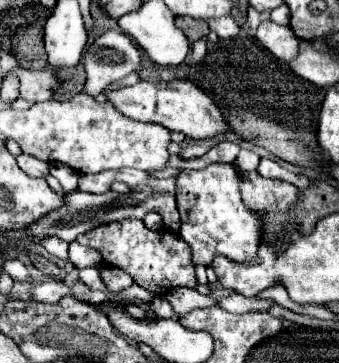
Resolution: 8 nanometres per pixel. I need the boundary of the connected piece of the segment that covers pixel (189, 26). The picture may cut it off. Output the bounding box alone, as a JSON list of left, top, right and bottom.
[178,18,208,40]

